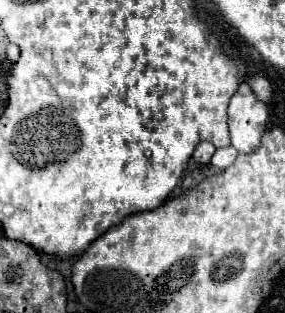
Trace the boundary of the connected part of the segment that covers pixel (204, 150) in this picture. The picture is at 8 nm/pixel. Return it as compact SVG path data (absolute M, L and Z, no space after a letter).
M203 141L203 143L199 143L199 147L195 149L193 159L195 159L197 163L209 163L211 157L213 157L213 153L215 153L215 147L213 147L209 141Z

